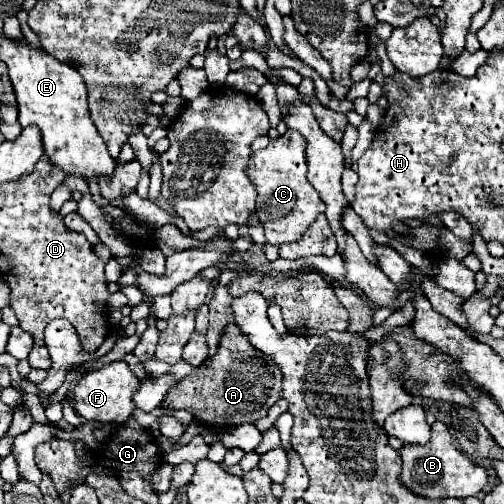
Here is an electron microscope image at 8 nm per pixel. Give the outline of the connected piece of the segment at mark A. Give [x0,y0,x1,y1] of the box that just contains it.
[163,325,281,427]

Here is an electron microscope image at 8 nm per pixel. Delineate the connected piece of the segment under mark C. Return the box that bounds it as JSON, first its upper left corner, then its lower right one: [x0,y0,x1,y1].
[245,129,325,243]

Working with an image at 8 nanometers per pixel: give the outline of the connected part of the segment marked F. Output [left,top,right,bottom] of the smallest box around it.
[71,361,139,423]

